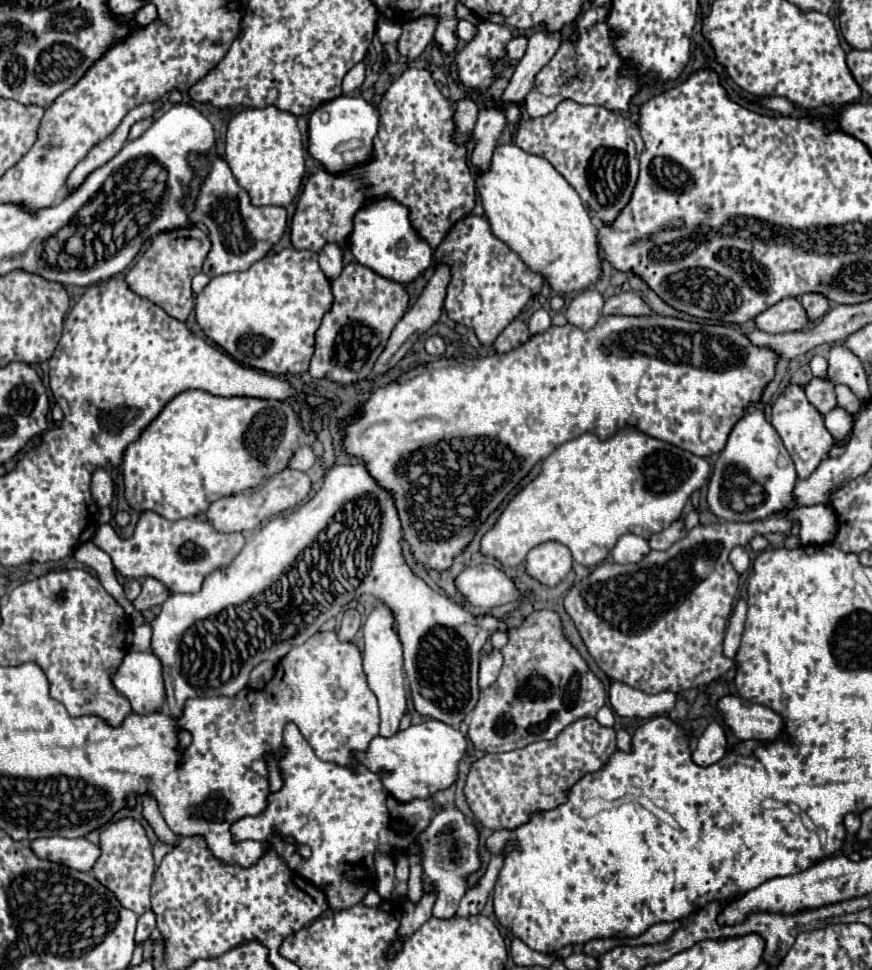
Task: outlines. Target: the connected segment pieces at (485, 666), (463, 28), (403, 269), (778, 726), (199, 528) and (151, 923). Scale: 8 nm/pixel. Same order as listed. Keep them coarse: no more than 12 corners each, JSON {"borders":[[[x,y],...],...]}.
{"borders":[[[497,649],[481,657],[479,687],[495,683],[503,665]],[[469,21],[457,23],[457,35],[463,41],[471,41],[477,27]],[[367,199],[349,251],[411,283],[433,249],[395,199]],[[725,695],[717,701],[739,741],[775,741],[783,719],[773,709]],[[143,511],[131,537],[93,543],[123,577],[197,593],[245,545],[207,521]],[[143,913],[137,921],[135,943],[147,941],[155,929],[155,915]]]}

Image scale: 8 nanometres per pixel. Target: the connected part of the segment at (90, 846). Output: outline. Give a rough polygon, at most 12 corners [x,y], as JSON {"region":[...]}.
{"region":[[41,837],[29,841],[39,859],[91,871],[101,855],[95,843]]}

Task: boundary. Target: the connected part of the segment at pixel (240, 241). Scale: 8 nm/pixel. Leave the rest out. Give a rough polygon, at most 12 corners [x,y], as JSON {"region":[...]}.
{"region":[[215,155],[191,221],[207,277],[245,271],[283,237],[283,207],[253,207]]}

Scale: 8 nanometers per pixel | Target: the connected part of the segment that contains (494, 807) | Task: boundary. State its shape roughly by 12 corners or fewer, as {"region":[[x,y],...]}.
{"region":[[577,719],[557,739],[471,763],[463,793],[485,829],[561,805],[617,749]]}

